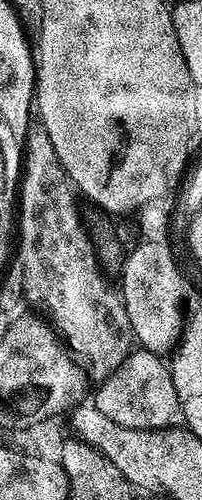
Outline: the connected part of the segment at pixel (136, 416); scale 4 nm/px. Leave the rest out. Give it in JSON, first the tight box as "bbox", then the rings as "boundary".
{"bbox":[92,349,183,431],"boundary":[[[145,349],[131,350],[130,355],[107,379],[97,384],[98,392],[92,402],[108,421],[124,425],[128,429],[155,431],[161,427],[176,427],[183,422],[180,397],[176,397],[176,385],[170,367],[162,364],[163,358]]]}

